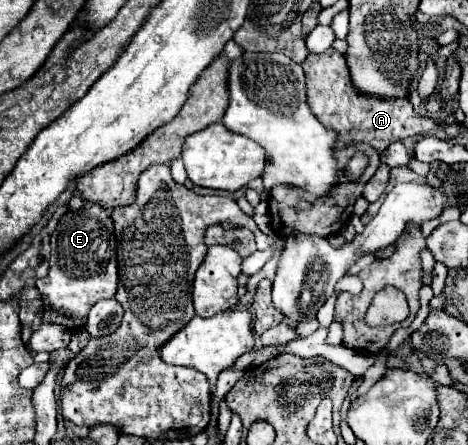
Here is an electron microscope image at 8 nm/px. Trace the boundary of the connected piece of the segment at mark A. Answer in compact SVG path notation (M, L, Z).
M328 48L322 54L308 54L302 68L308 78L306 82L308 106L326 128L338 132L338 140L336 140L338 150L352 144L366 142L382 154L396 140L406 140L410 136L418 136L436 128L436 122L432 118L424 118L414 112L410 96L380 98L356 90L350 80L346 58L334 48Z

